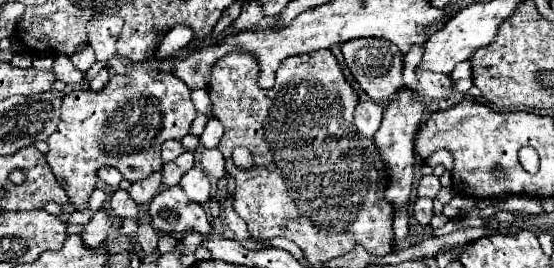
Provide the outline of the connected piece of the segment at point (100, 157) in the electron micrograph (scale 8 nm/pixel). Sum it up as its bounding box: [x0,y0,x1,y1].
[44,66,196,212]

